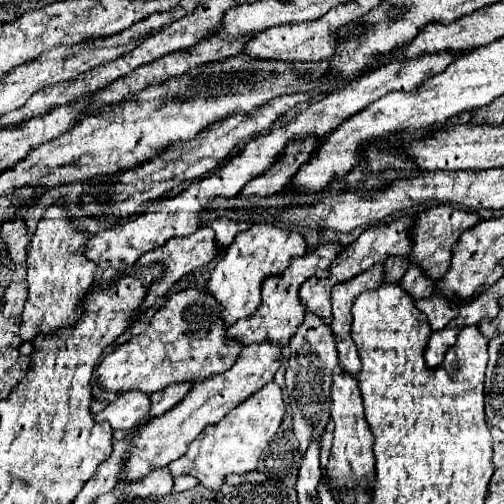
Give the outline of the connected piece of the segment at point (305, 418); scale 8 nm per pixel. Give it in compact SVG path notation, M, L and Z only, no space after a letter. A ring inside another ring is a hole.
M305 312L303 324L299 326L299 332L295 332L295 336L291 338L289 348L291 348L291 356L285 372L285 382L287 382L289 404L293 410L293 430L301 444L299 450L303 454L309 446L309 440L321 436L325 424L329 422L329 412L331 412L329 390L331 390L331 380L337 370L339 358L337 358L335 336L331 332L331 326L325 324L325 320L319 320L319 316L311 316L311 312Z

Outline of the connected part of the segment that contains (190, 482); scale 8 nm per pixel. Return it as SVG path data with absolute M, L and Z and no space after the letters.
M177 476L175 478L175 492L181 492L181 490L191 490L199 484L199 480L195 476Z

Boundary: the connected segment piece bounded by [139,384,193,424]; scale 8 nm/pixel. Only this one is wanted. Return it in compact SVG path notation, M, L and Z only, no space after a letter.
M171 384L171 388L163 388L155 394L151 394L151 412L145 420L141 420L139 424L145 424L149 418L155 418L155 416L161 416L163 412L171 410L175 404L179 404L187 392L193 388L193 384Z

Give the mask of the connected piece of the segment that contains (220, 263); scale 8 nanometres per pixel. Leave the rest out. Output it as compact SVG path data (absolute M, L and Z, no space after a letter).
M259 222L253 224L249 230L239 232L235 236L235 244L231 244L225 254L217 260L217 266L207 282L207 290L217 298L217 302L221 304L221 318L225 320L227 326L231 326L235 320L251 316L251 312L255 312L255 308L259 306L261 300L261 282L263 278L271 276L271 274L281 274L283 268L287 268L287 262L291 256L303 256L307 252L307 242L305 238L297 232L297 230L287 230L287 226L275 226L271 222Z

